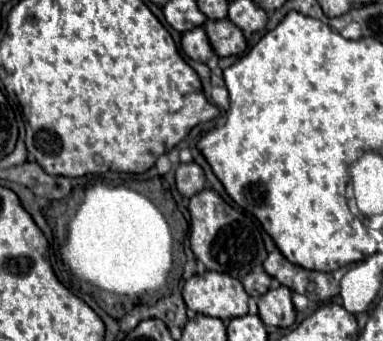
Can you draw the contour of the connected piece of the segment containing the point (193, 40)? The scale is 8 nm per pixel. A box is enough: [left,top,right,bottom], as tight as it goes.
[181,27,213,63]

